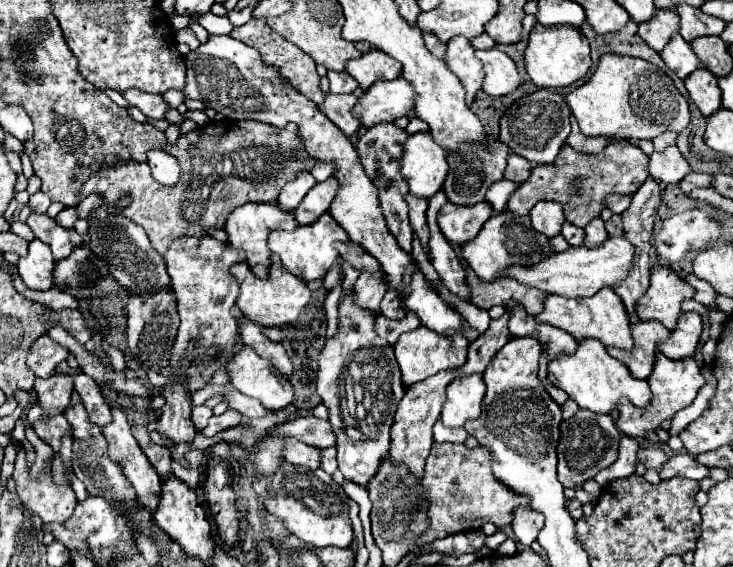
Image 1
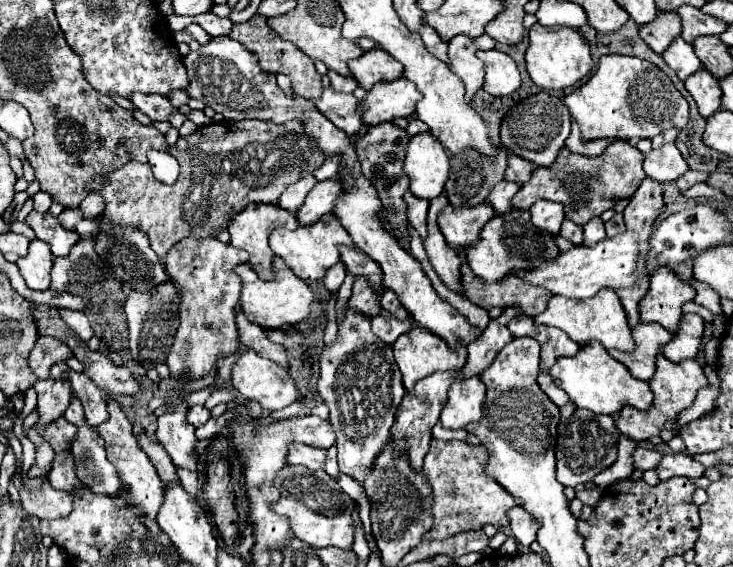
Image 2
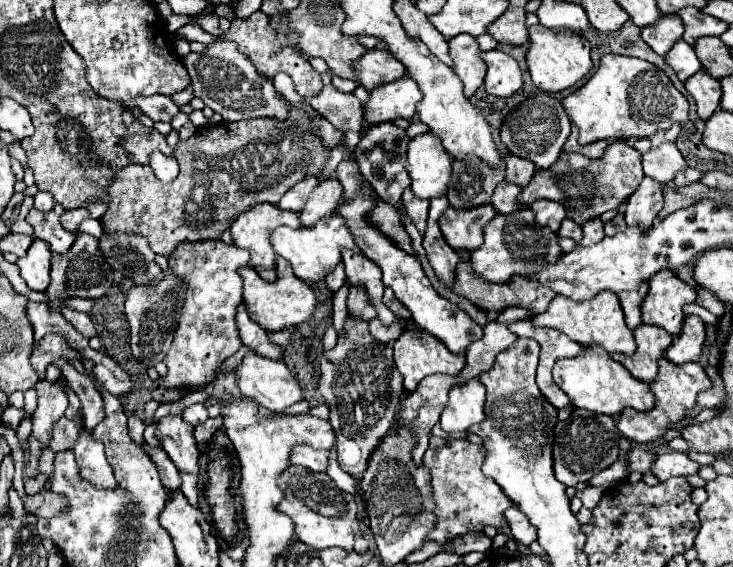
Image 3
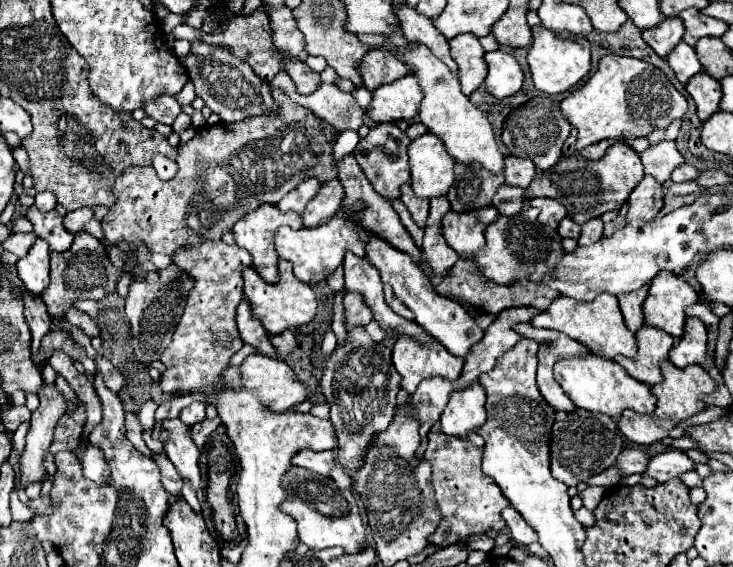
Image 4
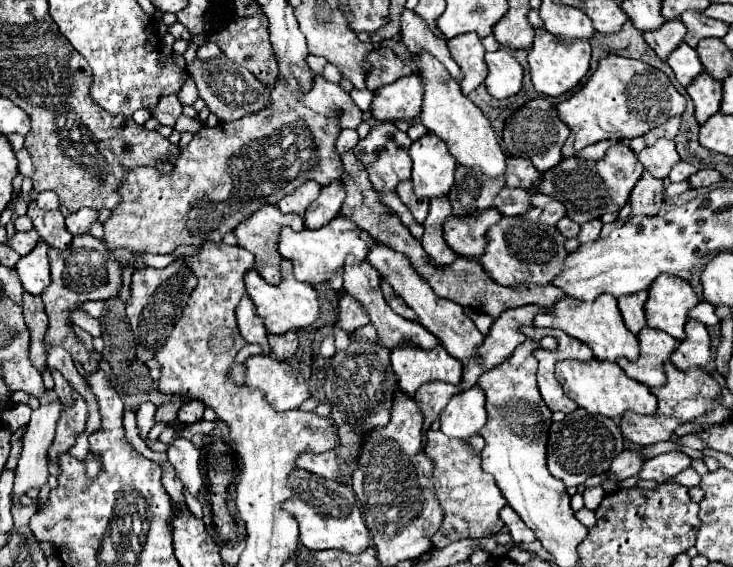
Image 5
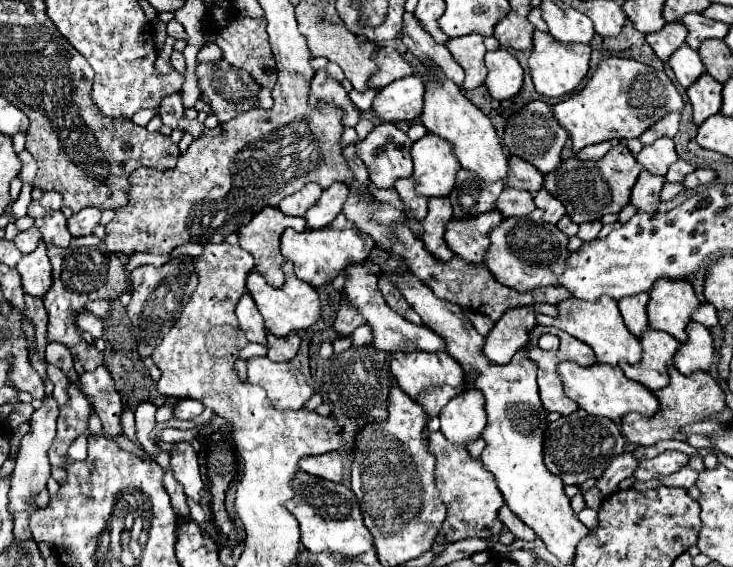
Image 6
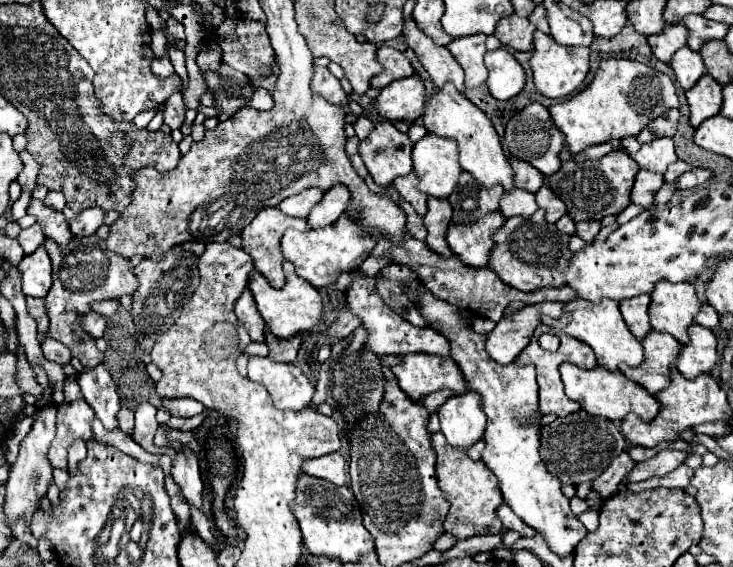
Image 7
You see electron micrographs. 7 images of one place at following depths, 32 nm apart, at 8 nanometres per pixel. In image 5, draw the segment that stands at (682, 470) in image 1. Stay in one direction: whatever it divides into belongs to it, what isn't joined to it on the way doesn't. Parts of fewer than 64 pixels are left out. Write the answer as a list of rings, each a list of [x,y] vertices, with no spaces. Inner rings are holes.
[[[666,452],[666,454],[660,454],[656,458],[650,458],[650,460],[644,460],[640,472],[638,472],[638,478],[640,480],[656,480],[656,482],[664,482],[666,478],[678,474],[680,470],[688,468],[690,466],[690,456],[682,454],[682,452]]]

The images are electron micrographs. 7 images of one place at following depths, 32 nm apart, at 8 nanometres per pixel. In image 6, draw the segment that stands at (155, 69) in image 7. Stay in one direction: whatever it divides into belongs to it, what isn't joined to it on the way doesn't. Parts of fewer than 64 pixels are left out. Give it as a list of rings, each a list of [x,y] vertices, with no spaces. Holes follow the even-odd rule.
[[[168,38],[166,44],[164,44],[164,50],[162,54],[156,58],[154,62],[154,68],[160,72],[160,74],[170,74],[174,68],[170,64],[170,52],[172,52],[172,44],[174,44],[174,38]]]

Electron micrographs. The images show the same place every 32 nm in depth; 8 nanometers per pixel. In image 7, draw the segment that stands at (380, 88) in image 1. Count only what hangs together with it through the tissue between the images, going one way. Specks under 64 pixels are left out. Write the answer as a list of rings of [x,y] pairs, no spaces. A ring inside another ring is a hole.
[[[418,74],[388,84],[376,98],[378,112],[394,122],[396,120],[416,122],[424,112],[424,104],[426,104],[426,88],[418,78]]]

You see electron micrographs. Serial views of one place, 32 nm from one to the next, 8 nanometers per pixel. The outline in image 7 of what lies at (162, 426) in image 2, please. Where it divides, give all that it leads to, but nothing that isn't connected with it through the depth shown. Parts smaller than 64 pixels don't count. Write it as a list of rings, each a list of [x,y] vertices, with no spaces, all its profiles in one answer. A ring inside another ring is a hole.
[[[182,448],[178,456],[172,460],[172,478],[180,486],[182,496],[192,508],[202,510],[202,478],[200,478],[200,468],[196,456],[188,450]]]

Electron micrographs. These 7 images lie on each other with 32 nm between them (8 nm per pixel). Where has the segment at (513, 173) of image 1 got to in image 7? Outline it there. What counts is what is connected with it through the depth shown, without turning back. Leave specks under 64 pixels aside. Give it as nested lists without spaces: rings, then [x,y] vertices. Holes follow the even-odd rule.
[[[510,158],[510,166],[514,170],[514,186],[516,188],[536,192],[544,184],[542,172],[538,172],[532,164],[518,160],[518,158]]]

